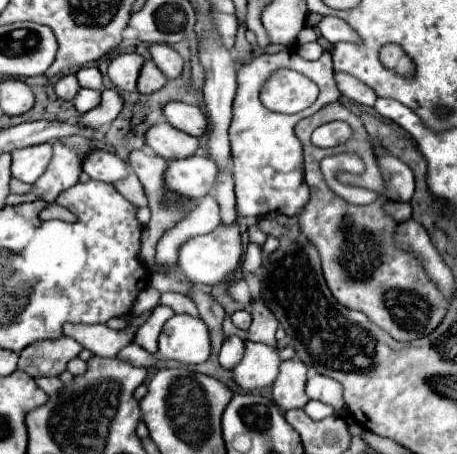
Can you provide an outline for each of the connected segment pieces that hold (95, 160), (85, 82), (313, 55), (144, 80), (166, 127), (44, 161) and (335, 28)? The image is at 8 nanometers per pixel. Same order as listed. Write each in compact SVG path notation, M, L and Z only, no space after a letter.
M92 151L84 159L84 171L98 181L116 183L128 177L128 165L110 151Z
M82 67L78 73L78 83L80 87L88 87L88 89L100 89L102 87L102 75L98 71L98 67Z
M314 41L314 43L304 43L304 45L298 45L298 53L308 59L308 61L316 61L320 57L320 51L322 47Z
M146 61L140 75L138 75L138 91L140 93L154 93L154 91L162 89L164 85L166 85L166 77L162 75L162 71L152 61Z
M170 123L152 125L146 131L144 139L146 139L146 145L150 149L154 149L154 153L160 155L166 161L190 157L198 149L198 139L196 137L172 127Z
M32 145L24 149L12 151L12 177L20 179L22 183L34 183L48 167L52 157L52 145Z
M324 17L318 23L318 29L320 29L322 37L328 39L330 43L338 43L338 41L357 43L360 40L359 35L351 27L348 27L348 23L344 23L338 17Z

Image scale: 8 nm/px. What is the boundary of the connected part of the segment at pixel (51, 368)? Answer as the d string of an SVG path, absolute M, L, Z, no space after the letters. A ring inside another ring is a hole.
M60 337L56 341L38 341L28 345L18 359L18 369L30 377L60 377L66 371L70 359L78 357L82 345L72 337Z

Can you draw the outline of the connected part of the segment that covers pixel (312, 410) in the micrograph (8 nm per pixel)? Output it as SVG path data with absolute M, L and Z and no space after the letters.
M310 401L310 403L304 407L304 411L308 413L308 417L312 417L312 419L316 419L316 421L334 415L334 409L332 409L330 405L320 403L320 401Z

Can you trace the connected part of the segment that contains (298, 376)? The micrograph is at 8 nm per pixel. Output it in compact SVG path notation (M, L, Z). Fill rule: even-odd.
M300 359L282 361L280 373L274 381L274 403L284 409L300 409L308 403L308 395L304 393L304 381L306 381L306 365Z

